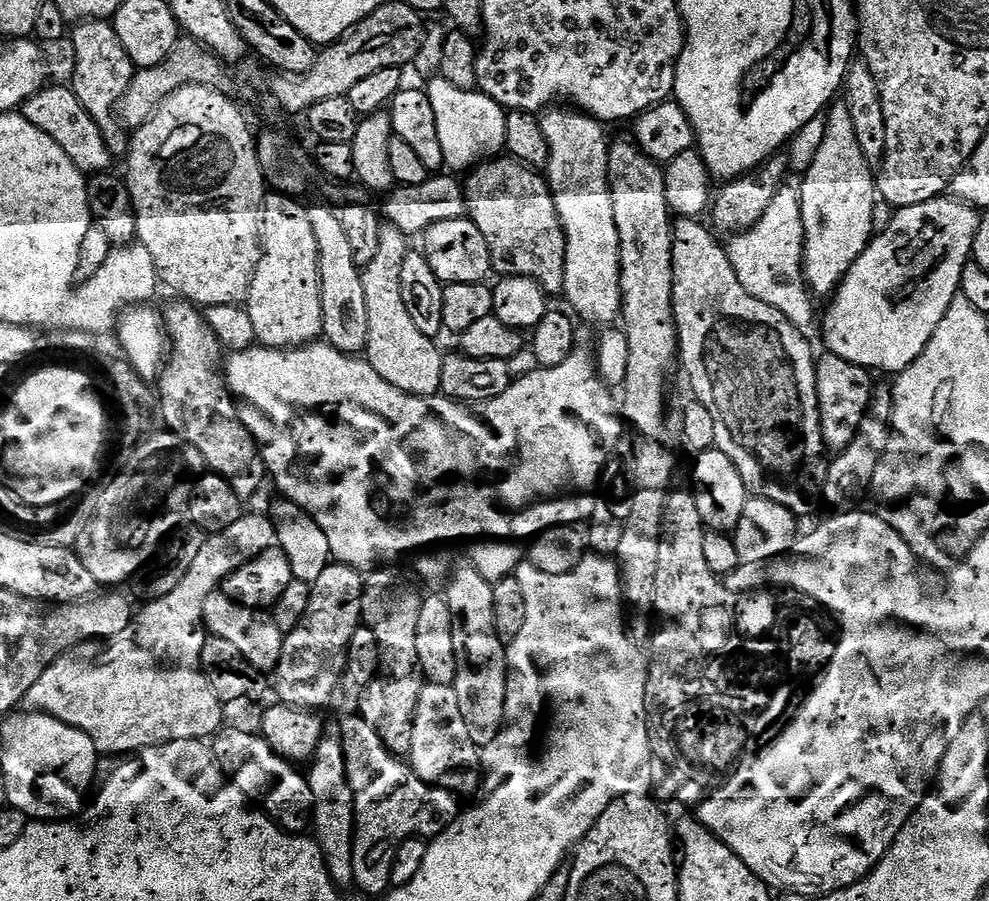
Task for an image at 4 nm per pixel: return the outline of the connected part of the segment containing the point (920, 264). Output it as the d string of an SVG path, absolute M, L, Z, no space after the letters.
M937 198L899 209L884 232L877 231L873 235L866 250L856 259L854 266L850 266L844 281L831 297L832 305L824 312L824 344L831 355L876 374L899 374L924 352L934 330L938 330L938 322L942 322L954 298L961 295L962 270L970 263L972 255L972 241L968 237L973 235L973 225L962 225L960 232L965 240L955 240L952 237L951 203L951 199Z

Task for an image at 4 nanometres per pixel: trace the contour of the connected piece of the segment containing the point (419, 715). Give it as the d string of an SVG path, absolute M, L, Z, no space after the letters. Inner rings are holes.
M428 682L421 687L412 719L410 763L418 778L461 797L481 787L482 760L476 745L470 742L466 734L466 722L462 722L462 710L458 710L458 694L453 685Z

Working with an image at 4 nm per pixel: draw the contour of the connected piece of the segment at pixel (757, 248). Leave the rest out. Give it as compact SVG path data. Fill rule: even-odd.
M781 187L780 193L766 206L766 214L758 218L758 222L745 232L737 232L727 241L726 251L734 270L738 274L738 282L746 286L746 290L754 298L774 306L792 324L805 326L812 320L812 304L809 289L806 287L802 275L804 263L804 227L802 226L802 212L800 210L800 194L795 187Z

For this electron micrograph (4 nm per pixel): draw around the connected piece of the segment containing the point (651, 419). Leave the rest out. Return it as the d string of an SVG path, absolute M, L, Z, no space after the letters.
M631 139L628 140L620 140L611 145L608 150L608 179L612 185L612 201L614 202L614 218L616 219L616 225L618 226L618 234L620 235L620 289L622 290L622 330L626 334L626 342L630 348L630 358L626 361L626 378L624 379L624 383L622 385L622 393L624 392L624 408L622 404L622 416L625 421L628 420L633 424L634 427L637 428L638 431L641 432L644 436L656 436L660 431L664 428L664 379L668 376L668 371L672 368L672 363L677 363L678 360L678 335L676 333L676 315L674 314L674 310L672 309L672 225L674 223L673 213L670 211L668 207L668 202L666 198L666 186L664 185L664 171L665 169L661 167L661 165L655 164L649 156L646 155L645 152L640 151L639 148L636 147L635 143Z

